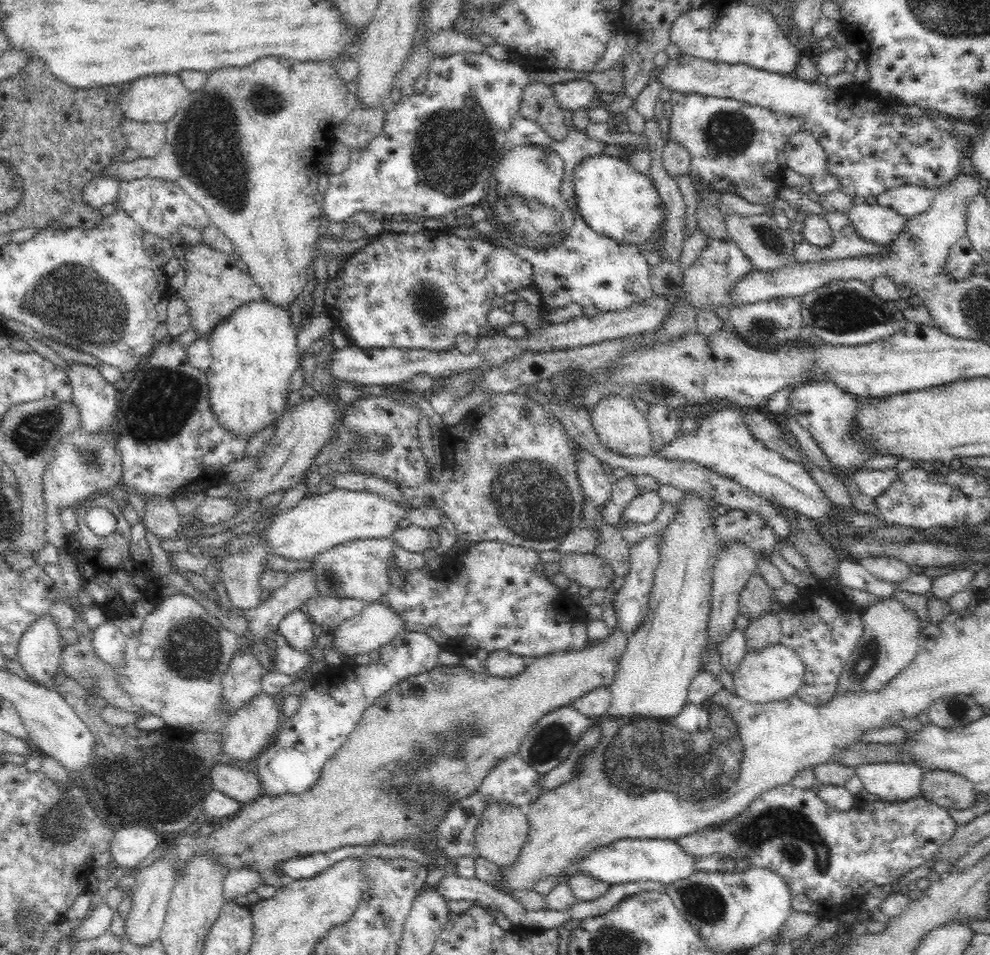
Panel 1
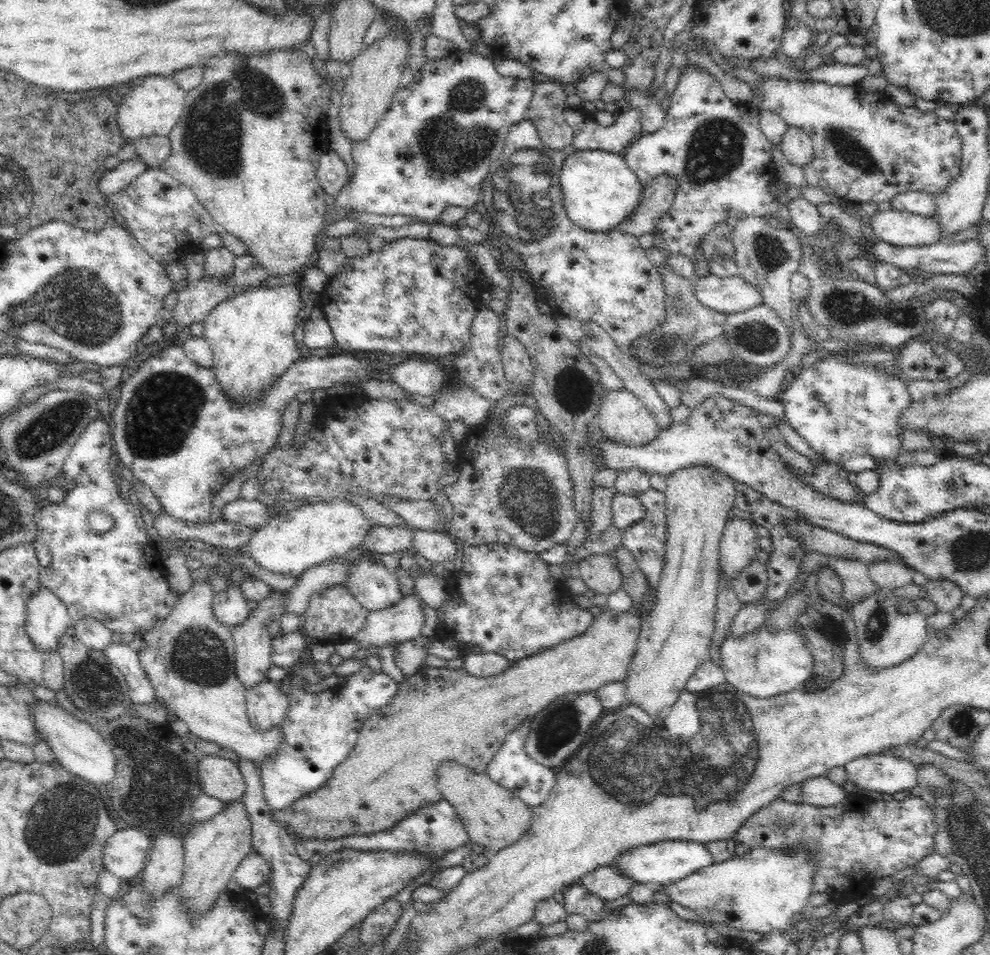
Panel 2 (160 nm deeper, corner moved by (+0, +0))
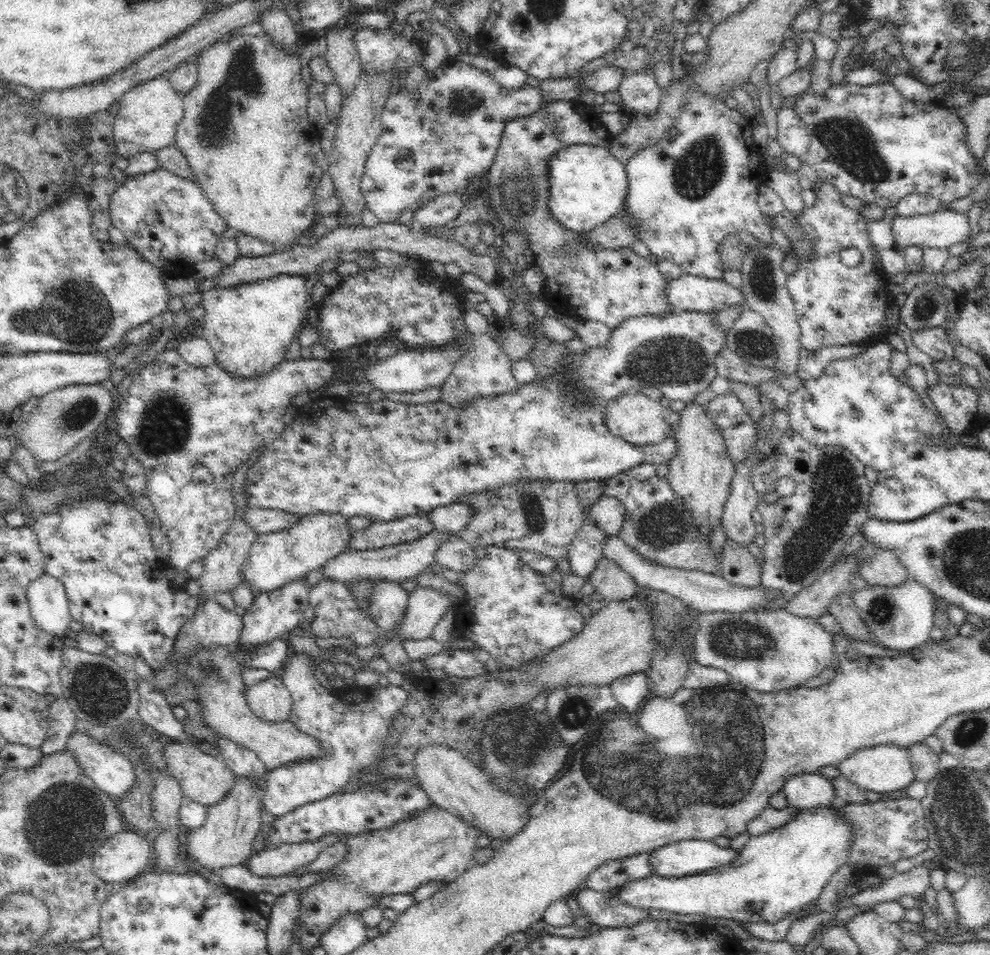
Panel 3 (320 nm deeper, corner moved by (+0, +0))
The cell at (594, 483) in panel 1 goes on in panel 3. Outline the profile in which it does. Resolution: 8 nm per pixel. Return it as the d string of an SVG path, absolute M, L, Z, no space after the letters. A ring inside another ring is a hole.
M585 520L567 552L572 575L582 577L586 582L589 580L589 574L596 568L595 564L603 557L602 544L606 537L602 529Z

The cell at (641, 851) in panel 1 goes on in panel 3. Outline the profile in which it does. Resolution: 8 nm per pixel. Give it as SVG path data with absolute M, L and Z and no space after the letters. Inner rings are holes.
M683 840L654 851L650 863L654 875L680 878L728 866L738 858L740 852L720 848L711 840Z

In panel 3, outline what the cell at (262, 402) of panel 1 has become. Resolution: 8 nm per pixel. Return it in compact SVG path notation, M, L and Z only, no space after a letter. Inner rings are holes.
M299 275L272 276L203 292L201 304L206 314L200 336L210 343L216 363L228 373L244 378L273 370L306 321L307 279Z

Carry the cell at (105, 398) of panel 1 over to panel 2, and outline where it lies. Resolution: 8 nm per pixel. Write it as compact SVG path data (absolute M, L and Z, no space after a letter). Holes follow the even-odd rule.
M100 414L80 434L77 443L68 453L60 472L73 486L64 494L62 502L45 505L35 510L33 518L38 527L40 538L48 545L52 559L47 567L40 571L40 584L49 588L59 596L67 606L68 614L73 622L83 618L96 619L107 625L110 634L128 634L141 639L152 627L157 627L177 605L181 597L179 592L172 592L163 569L159 549L148 535L138 505L120 495L116 477L110 465L112 442L110 420L111 414L104 421ZM92 512L105 512L112 516L112 528L106 532L96 532L88 524L88 516Z

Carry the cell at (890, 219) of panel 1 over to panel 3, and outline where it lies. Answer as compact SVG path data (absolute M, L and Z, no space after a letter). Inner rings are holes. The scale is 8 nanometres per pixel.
M941 208L932 214L902 217L896 215L892 224L893 241L896 246L916 246L942 249L963 243L971 234L966 213Z

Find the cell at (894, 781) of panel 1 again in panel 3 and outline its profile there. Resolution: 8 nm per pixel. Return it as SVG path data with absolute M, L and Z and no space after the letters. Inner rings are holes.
M878 744L877 746L860 748L852 755L846 756L838 765L840 775L850 783L862 789L884 794L900 791L915 780L907 750L896 745Z

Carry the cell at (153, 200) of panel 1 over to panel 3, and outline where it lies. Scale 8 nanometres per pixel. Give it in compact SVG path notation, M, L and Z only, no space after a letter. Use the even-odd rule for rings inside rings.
M162 167L154 172L125 177L111 194L110 208L111 224L124 233L127 244L162 272L180 270L184 264L213 260L216 246L224 240L229 228L196 182Z

